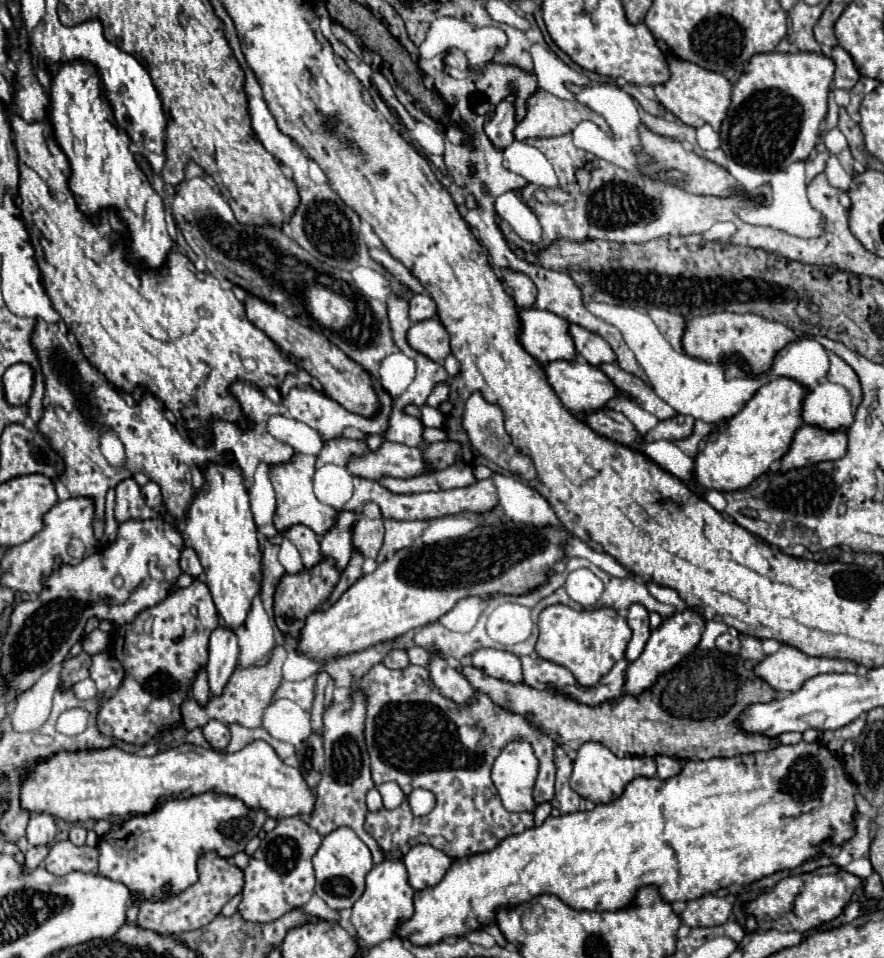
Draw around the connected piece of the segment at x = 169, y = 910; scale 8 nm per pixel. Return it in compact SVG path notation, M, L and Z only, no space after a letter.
M213 850L199 856L197 872L199 872L199 880L193 886L185 888L181 894L167 894L165 898L145 900L139 908L139 920L137 920L139 926L149 928L157 934L171 934L171 936L203 928L205 924L209 924L221 912L221 908L235 894L241 892L243 882L245 882L243 880L243 870L237 868L229 858L221 858Z

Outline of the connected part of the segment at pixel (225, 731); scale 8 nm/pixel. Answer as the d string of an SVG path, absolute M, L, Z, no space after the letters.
M209 720L203 726L203 736L211 744L211 748L215 748L215 750L225 750L227 744L229 744L229 740L231 740L229 726L223 724L223 722L219 722L219 720Z

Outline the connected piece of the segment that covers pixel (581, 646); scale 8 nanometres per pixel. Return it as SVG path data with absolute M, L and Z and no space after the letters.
M555 604L539 614L537 628L539 638L535 650L539 658L565 666L581 686L597 684L613 668L613 664L623 660L631 636L627 620L611 608L573 610L569 606Z

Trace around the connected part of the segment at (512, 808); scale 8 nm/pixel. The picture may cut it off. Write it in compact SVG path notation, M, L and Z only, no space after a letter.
M515 740L515 742L509 742L499 752L499 756L495 758L493 768L491 768L491 780L501 796L503 806L509 812L533 812L535 810L537 802L533 798L533 786L537 780L537 772L539 772L539 760L537 760L533 746L529 742Z

